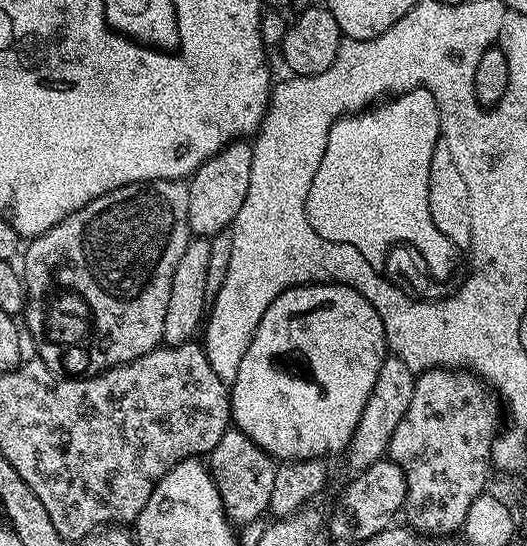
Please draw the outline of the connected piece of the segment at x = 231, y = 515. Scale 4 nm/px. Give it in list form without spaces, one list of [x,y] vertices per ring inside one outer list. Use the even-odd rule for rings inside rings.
[[[235,426],[219,438],[207,456],[207,467],[213,473],[213,481],[223,498],[223,506],[230,524],[242,526],[260,521],[269,512],[271,490],[275,486],[275,474],[279,464],[268,452],[263,451],[247,434]]]

